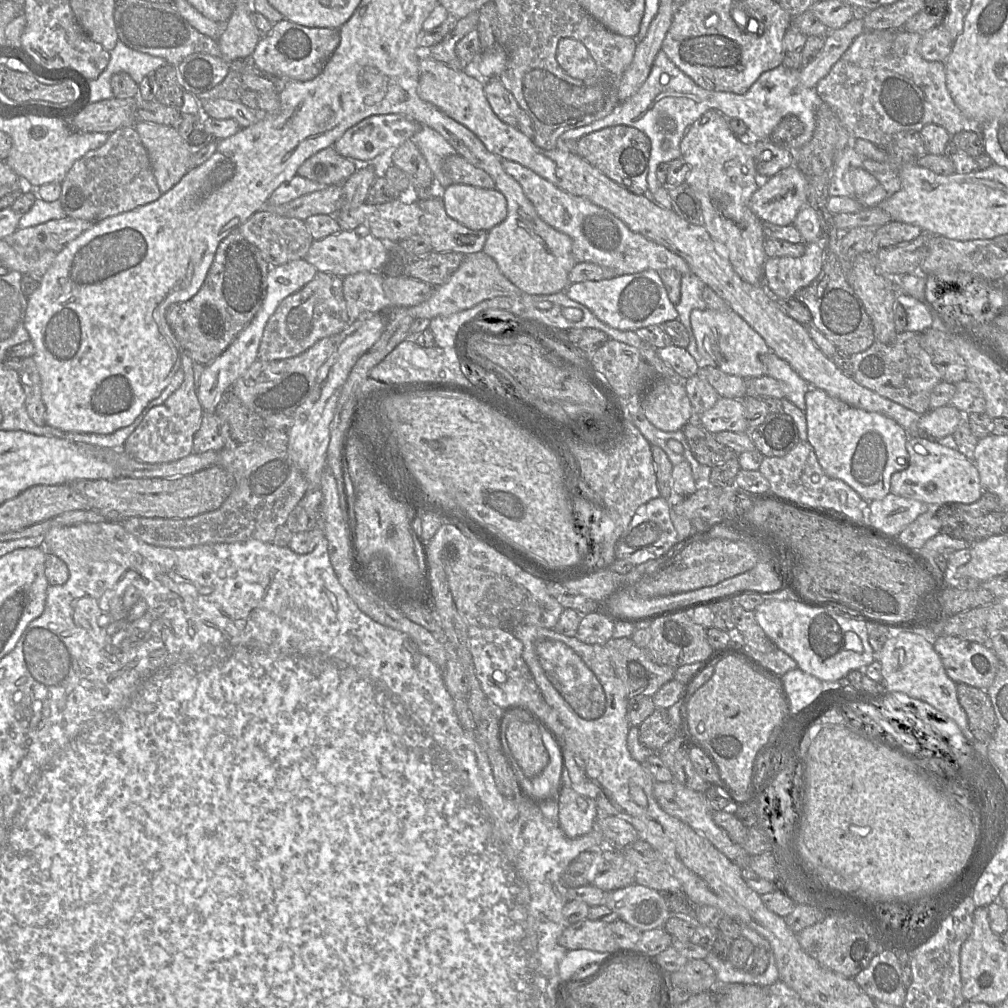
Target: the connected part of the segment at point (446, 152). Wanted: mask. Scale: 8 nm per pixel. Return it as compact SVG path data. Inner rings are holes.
M421 125L419 131L411 139L432 171L435 190L443 190L451 185L451 179L444 172L444 160L456 154L452 145L441 134L426 125Z

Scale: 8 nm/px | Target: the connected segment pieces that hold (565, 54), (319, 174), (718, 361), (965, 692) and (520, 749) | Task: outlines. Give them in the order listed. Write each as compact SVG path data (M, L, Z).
M563 38L558 43L556 59L571 77L589 79L596 73L597 65L587 48L578 40Z
M334 147L323 149L308 158L297 174L325 185L342 185L358 169L359 164L341 156Z
M694 309L690 321L704 364L745 379L766 375L766 357L770 349L764 339L736 312Z
M956 684L959 703L967 715L975 739L990 742L996 729L996 717L989 696L979 688Z
M524 708L504 709L499 721L502 751L506 751L509 759L514 759L530 779L540 774L549 762L538 723Z

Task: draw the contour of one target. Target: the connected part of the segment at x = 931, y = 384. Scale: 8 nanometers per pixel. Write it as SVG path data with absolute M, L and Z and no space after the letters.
M898 333L892 344L875 341L867 350L851 355L851 361L852 378L861 386L919 415L930 410L930 394L941 381L941 375L929 354L920 346L920 333Z

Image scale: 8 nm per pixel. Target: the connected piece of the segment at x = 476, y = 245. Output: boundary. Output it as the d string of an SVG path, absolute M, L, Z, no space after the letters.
M411 193L410 195L401 195L398 199L384 204L371 205L364 203L353 209L340 209L340 211L333 216L342 230L352 231L359 235L372 235L385 242L390 251L396 251L395 244L400 241L411 237L419 237L431 244L434 252L457 252L471 255L483 252L484 245L488 238L488 231L469 229L458 221L450 218L446 213L443 200L439 195L419 196L419 199L413 199L413 193Z

